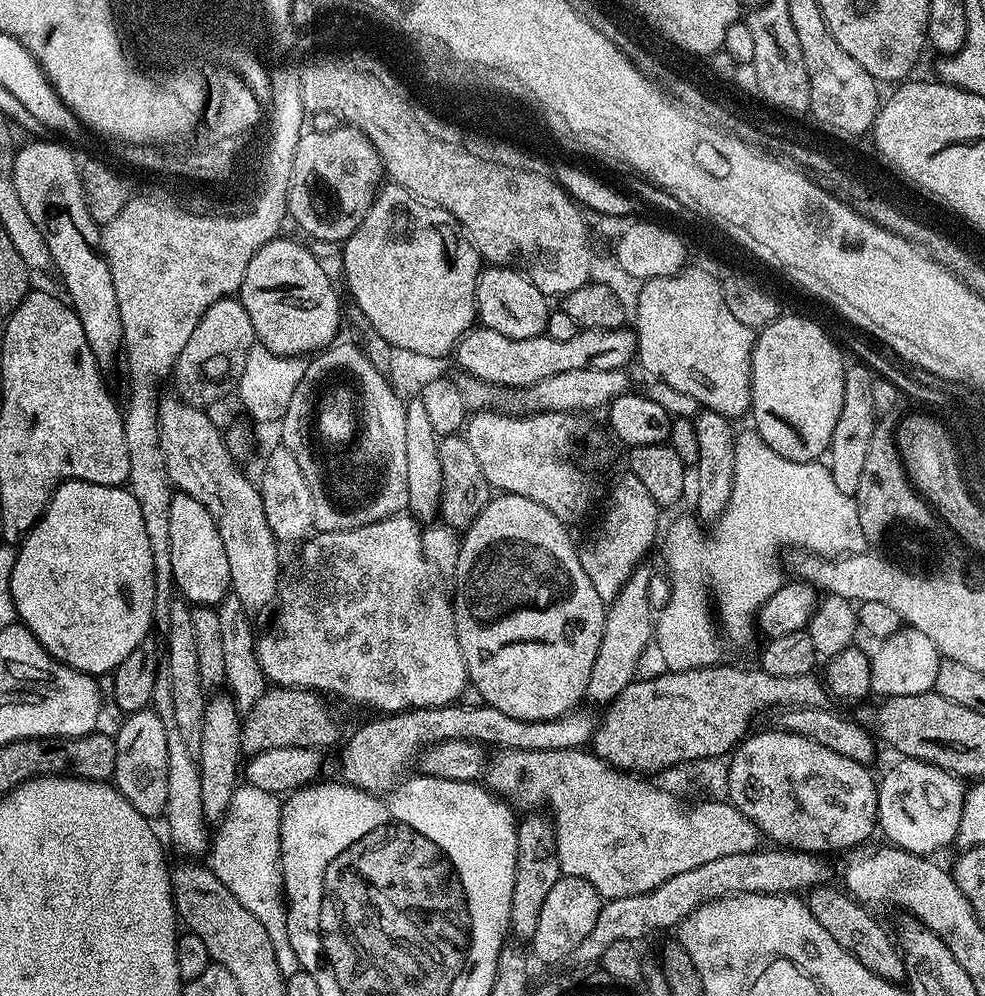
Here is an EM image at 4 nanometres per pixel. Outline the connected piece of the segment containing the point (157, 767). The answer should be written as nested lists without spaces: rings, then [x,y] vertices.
[[[151,707],[141,712],[130,712],[123,717],[120,729],[114,732],[116,741],[116,774],[114,787],[138,810],[138,814],[149,818],[163,817],[166,806],[166,726],[161,713],[152,712]]]

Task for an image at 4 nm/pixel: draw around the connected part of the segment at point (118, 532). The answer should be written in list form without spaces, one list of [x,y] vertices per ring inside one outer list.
[[[68,480],[65,484],[60,484],[54,490],[48,507],[44,509],[43,516],[36,521],[36,525],[20,541],[15,549],[15,554],[14,570],[10,574],[10,594],[16,607],[19,623],[30,629],[34,638],[38,638],[40,645],[54,659],[93,678],[101,678],[100,676],[104,675],[107,677],[115,672],[119,664],[126,662],[126,658],[130,658],[130,654],[134,654],[134,650],[139,644],[143,644],[149,639],[148,631],[152,628],[152,620],[154,621],[156,611],[154,557],[150,555],[150,541],[146,538],[146,525],[142,523],[142,509],[138,506],[138,501],[134,499],[134,494],[128,491],[127,487],[98,486],[94,482],[85,480]]]

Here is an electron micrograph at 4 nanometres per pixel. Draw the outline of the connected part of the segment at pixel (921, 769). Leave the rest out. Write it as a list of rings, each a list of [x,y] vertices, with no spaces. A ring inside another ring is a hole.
[[[897,759],[897,764],[878,780],[879,831],[889,845],[913,852],[919,856],[931,857],[932,852],[955,841],[958,826],[962,820],[962,806],[966,784],[959,776],[951,776],[946,770],[930,762]]]

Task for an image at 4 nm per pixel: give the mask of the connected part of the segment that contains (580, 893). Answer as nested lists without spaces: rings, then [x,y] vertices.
[[[561,875],[558,882],[554,882],[550,894],[546,894],[546,902],[542,902],[542,914],[538,914],[538,930],[534,930],[530,947],[531,955],[544,964],[556,964],[559,960],[567,961],[572,952],[591,930],[598,919],[602,905],[601,896],[582,878]]]

